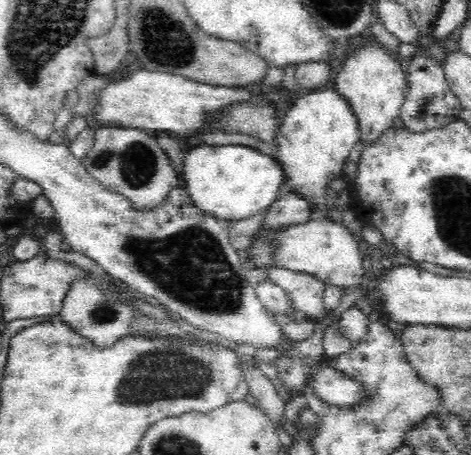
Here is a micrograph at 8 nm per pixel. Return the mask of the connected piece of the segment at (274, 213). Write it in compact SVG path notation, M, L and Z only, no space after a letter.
M289 184L280 187L276 202L266 211L266 219L262 226L265 228L263 234L274 230L274 228L305 223L310 220L310 216L314 212L313 204Z

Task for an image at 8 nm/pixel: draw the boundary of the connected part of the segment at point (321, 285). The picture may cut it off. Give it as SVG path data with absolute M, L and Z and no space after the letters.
M282 267L268 268L268 278L290 297L290 311L300 311L307 317L320 318L323 300L330 285L313 274Z

